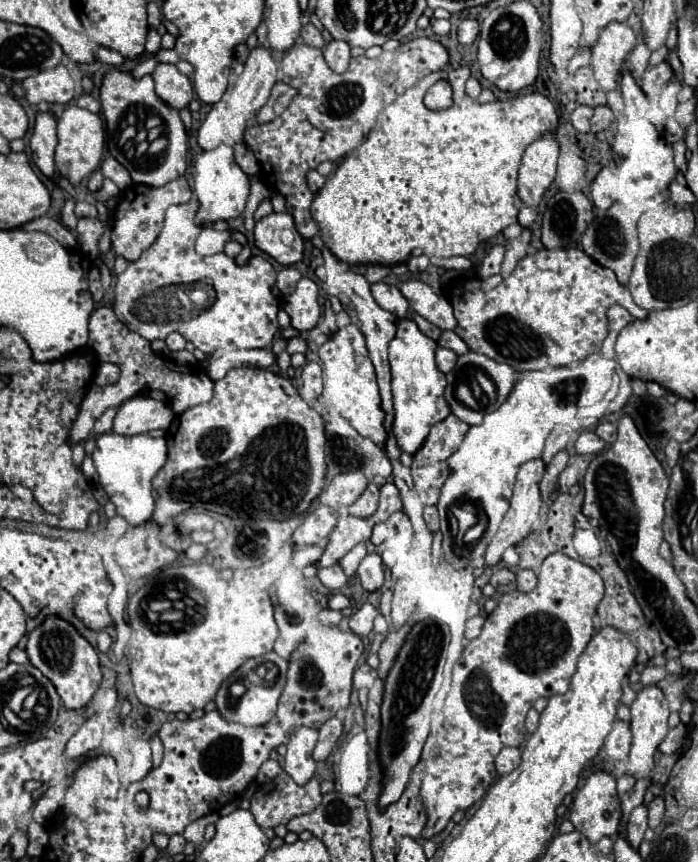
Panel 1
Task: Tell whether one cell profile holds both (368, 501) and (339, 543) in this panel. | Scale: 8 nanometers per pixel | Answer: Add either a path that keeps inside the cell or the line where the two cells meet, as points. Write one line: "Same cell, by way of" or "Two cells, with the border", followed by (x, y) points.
Two cells, with the border (346, 513), (352, 514), (354, 517), (359, 518), (370, 518), (372, 517), (372, 515), (375, 515), (376, 513)

